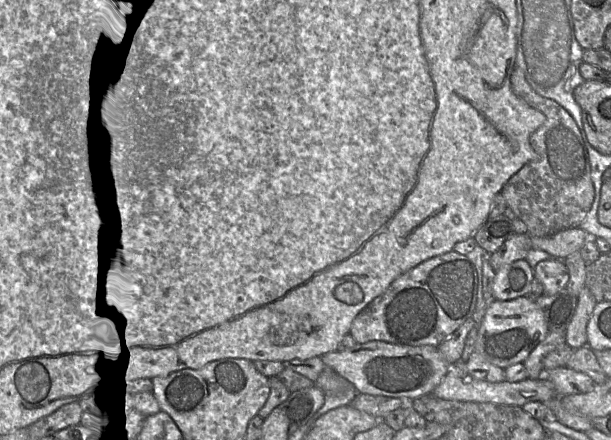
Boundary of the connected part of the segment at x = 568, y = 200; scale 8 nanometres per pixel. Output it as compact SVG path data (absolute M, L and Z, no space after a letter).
M517 65L511 82L513 93L542 112L546 120L529 139L537 160L529 161L515 173L501 194L507 206L527 226L527 234L531 237L546 237L568 228L578 228L590 211L595 195L588 152L579 128L560 104L533 90Z

